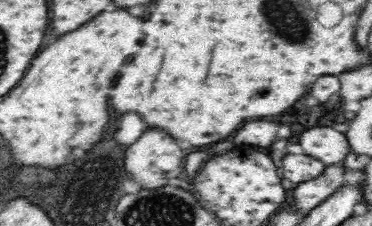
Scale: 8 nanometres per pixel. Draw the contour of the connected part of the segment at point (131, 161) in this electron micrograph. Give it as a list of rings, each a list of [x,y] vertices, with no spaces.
[[[147,127],[143,135],[132,141],[125,151],[127,174],[135,176],[141,186],[156,188],[169,183],[173,177],[182,177],[185,170],[185,155],[179,143],[161,127]]]

